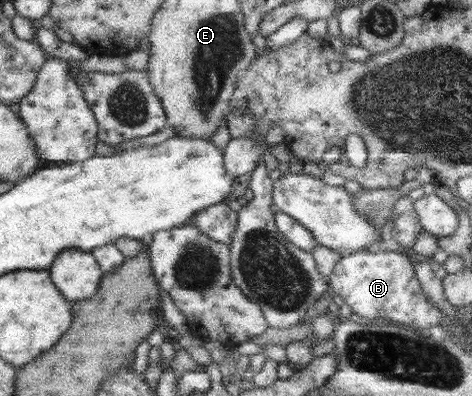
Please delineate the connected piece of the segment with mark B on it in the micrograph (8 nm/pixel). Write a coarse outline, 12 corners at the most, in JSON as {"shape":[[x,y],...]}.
{"shape":[[401,251],[343,255],[328,283],[370,321],[429,329],[427,300]]}

